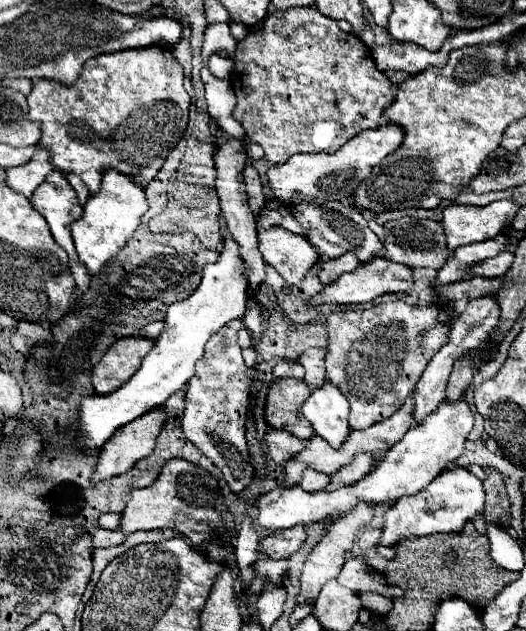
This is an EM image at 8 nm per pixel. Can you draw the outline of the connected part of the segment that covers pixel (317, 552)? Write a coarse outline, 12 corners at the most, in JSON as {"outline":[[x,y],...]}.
{"outline":[[359,501],[307,557],[297,603],[315,603],[335,579],[375,505]]}

